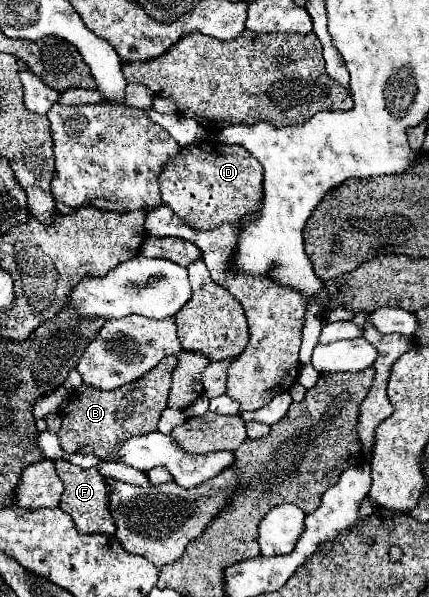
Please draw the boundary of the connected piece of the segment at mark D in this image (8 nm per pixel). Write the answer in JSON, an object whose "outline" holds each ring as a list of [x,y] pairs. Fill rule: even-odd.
{"outline":[[[220,142],[186,146],[182,156],[170,160],[158,176],[162,204],[170,206],[184,224],[198,230],[210,230],[226,222],[230,224],[258,210],[262,196],[262,172],[262,164],[258,164],[258,160],[242,146]]]}

